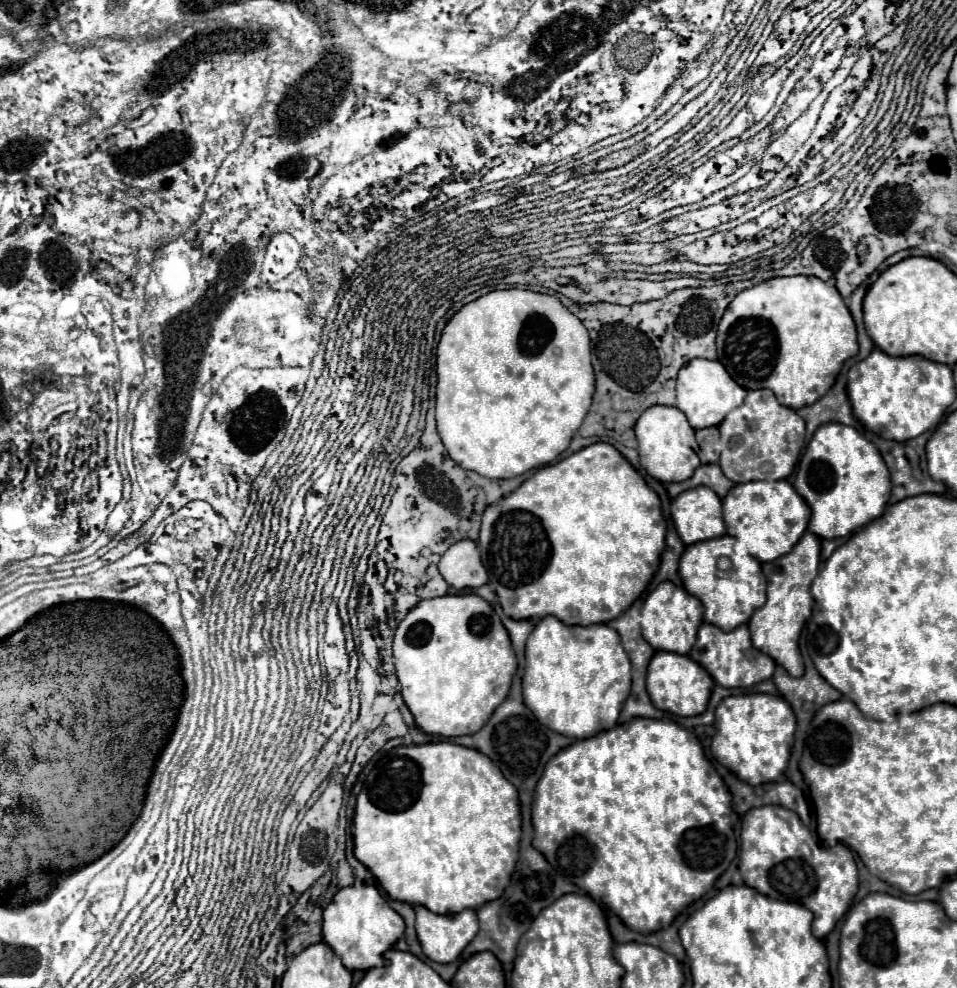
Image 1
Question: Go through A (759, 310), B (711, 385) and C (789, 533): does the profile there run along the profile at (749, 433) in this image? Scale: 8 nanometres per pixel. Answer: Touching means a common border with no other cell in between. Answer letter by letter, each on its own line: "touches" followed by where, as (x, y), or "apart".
A: touches (774, 395)
B: touches (733, 409)
C: touches (760, 480)

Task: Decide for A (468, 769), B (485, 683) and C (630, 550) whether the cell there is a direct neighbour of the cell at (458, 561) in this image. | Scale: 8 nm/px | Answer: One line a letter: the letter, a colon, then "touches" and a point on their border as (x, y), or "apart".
A: apart
B: touches (462, 591)
C: touches (482, 562)

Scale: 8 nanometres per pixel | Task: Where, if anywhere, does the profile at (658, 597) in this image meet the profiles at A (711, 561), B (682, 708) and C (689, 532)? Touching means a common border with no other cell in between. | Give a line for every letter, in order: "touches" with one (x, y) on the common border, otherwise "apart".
A: touches (698, 599)
B: touches (673, 652)
C: apart

